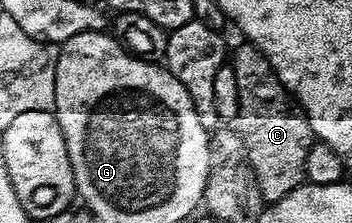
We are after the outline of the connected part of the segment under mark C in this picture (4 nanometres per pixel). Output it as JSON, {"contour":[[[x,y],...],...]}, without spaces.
{"contour":[[[241,42],[234,52],[232,49],[231,64],[232,60],[233,80],[237,83],[237,112],[241,115],[242,122],[245,123],[245,149],[261,191],[261,199],[265,202],[282,200],[284,196],[291,194],[291,190],[306,183],[305,163],[307,162],[307,150],[315,142],[313,131],[309,121],[305,119],[305,113],[291,103],[289,89],[273,73],[273,67],[270,66],[269,60],[256,46],[248,42]]]}

